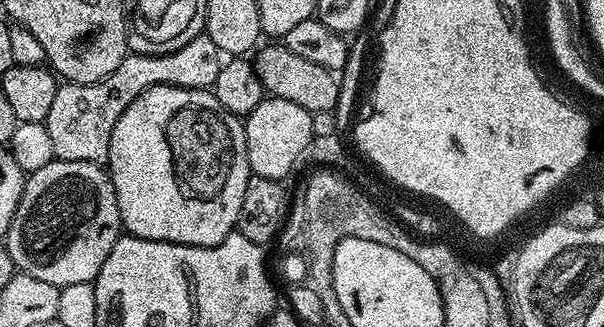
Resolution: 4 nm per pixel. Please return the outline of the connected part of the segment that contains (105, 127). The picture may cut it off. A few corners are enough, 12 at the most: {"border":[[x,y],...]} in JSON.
{"border":[[207,33],[61,82],[43,121],[62,161],[103,164],[126,105],[154,85],[211,88]]}

